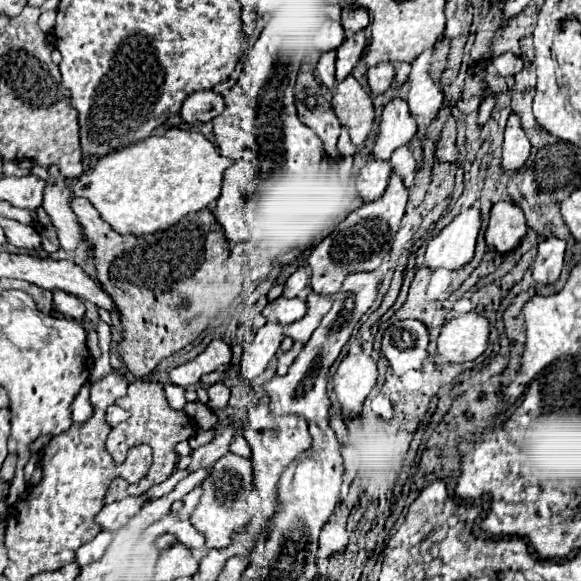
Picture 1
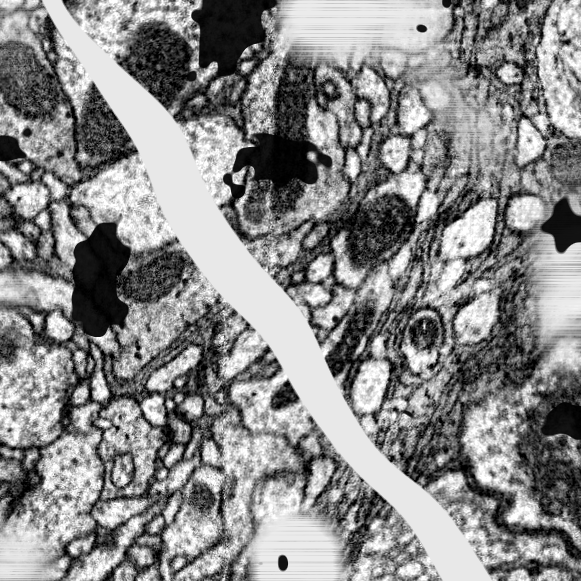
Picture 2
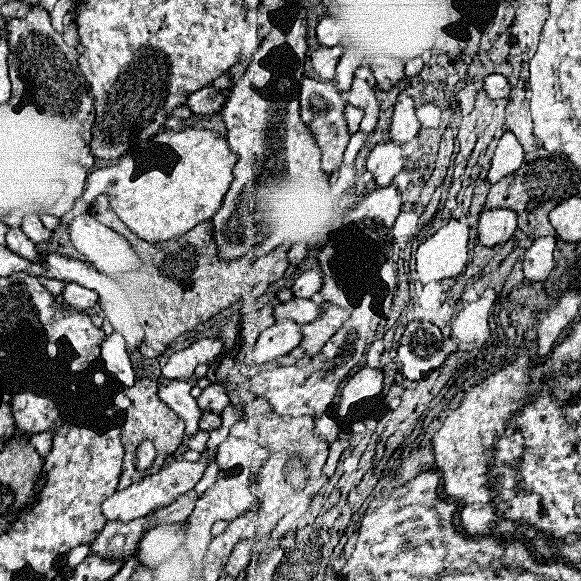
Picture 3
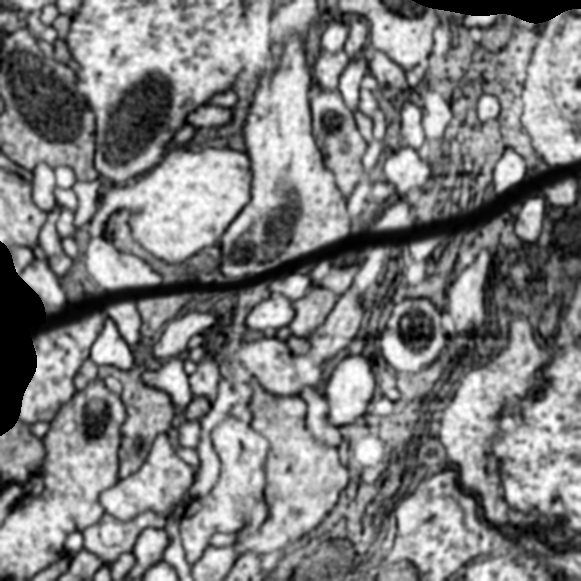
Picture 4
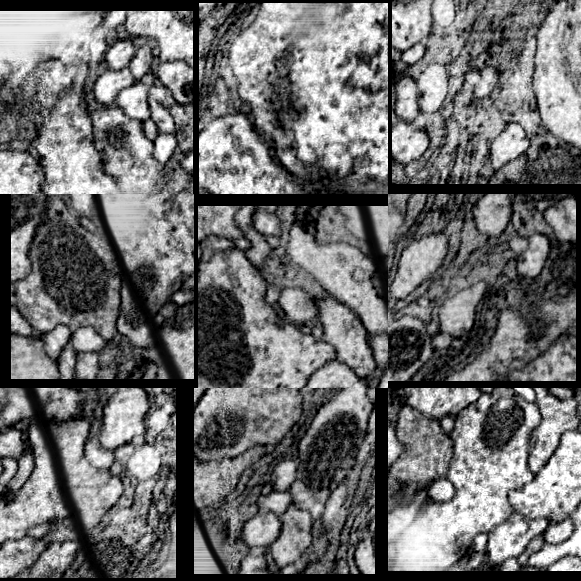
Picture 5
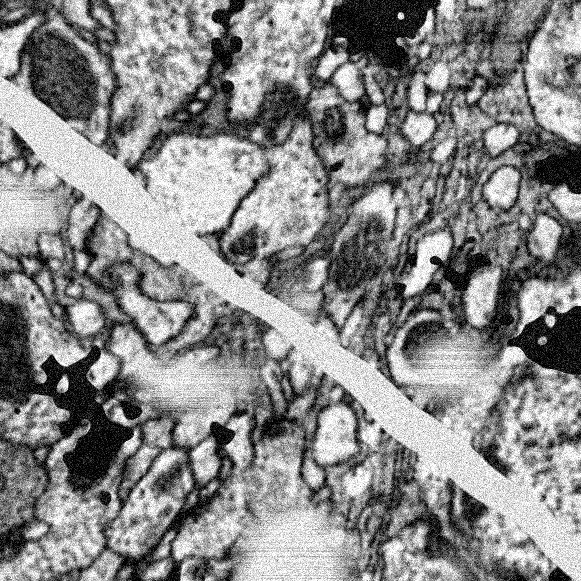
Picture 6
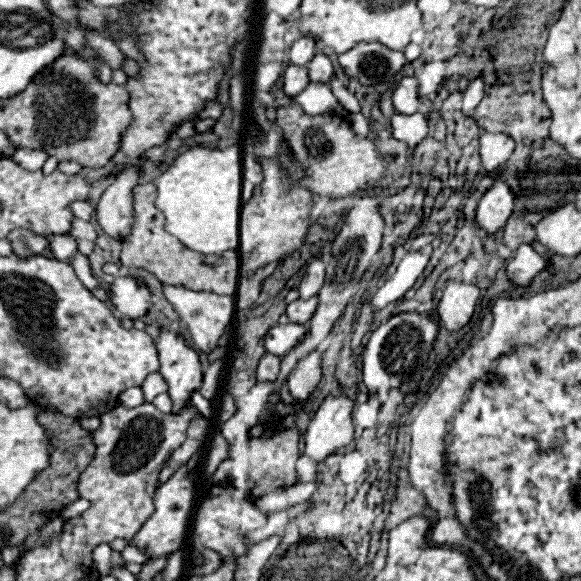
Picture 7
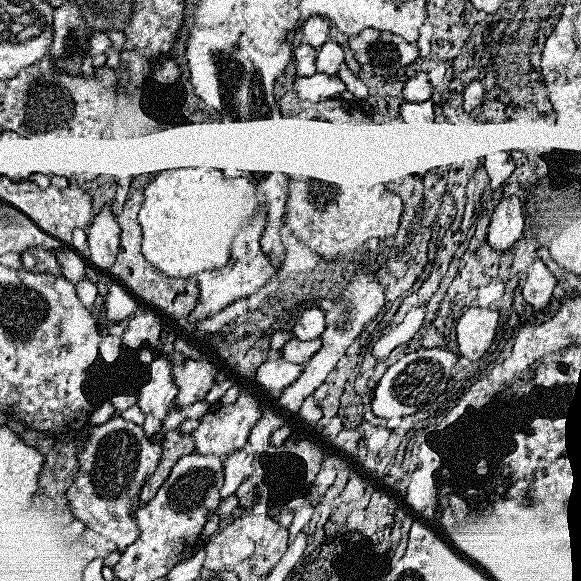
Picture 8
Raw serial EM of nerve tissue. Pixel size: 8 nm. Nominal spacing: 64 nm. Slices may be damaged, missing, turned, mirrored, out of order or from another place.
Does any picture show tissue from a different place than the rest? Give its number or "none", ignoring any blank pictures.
none

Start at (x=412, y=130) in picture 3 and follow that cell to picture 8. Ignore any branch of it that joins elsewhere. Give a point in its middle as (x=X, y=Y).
(x=418, y=89)

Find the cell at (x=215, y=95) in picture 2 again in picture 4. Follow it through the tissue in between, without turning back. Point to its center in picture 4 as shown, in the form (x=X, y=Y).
(x=211, y=117)

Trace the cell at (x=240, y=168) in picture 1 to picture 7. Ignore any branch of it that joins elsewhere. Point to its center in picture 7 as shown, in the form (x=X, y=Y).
(x=278, y=220)

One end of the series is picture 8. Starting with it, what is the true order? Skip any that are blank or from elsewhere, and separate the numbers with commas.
8, 7, 6, 5, 4, 3, 2, 1

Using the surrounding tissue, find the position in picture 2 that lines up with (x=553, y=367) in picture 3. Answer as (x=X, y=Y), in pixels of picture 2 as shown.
(x=557, y=355)

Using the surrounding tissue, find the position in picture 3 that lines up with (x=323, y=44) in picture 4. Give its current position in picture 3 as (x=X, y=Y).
(x=316, y=39)

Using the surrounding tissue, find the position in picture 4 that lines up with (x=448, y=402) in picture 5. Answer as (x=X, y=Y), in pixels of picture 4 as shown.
(x=48, y=398)

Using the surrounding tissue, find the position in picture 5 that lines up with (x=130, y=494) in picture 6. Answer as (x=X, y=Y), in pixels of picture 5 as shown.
(x=542, y=466)

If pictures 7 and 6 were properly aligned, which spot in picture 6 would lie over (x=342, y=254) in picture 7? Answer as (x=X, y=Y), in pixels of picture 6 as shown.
(x=349, y=254)

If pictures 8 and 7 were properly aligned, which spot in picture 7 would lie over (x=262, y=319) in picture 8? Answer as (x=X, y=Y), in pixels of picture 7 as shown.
(x=275, y=284)

